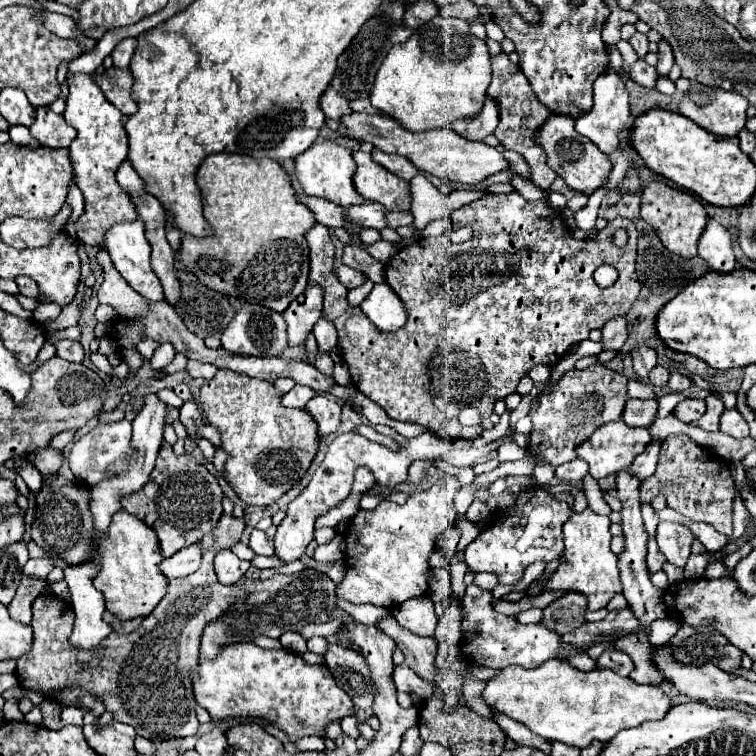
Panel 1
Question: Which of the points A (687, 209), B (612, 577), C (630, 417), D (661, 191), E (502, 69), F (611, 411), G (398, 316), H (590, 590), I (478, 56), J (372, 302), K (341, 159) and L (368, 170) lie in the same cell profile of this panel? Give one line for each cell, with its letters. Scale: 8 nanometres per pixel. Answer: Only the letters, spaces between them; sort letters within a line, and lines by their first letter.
A D
B H
C
E
F
G J
I
K
L

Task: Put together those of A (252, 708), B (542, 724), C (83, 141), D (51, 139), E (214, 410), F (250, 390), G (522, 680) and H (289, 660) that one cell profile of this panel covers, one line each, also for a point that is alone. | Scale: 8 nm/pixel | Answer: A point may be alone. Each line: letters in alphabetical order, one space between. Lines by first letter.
A H
B G
C
D
E F

